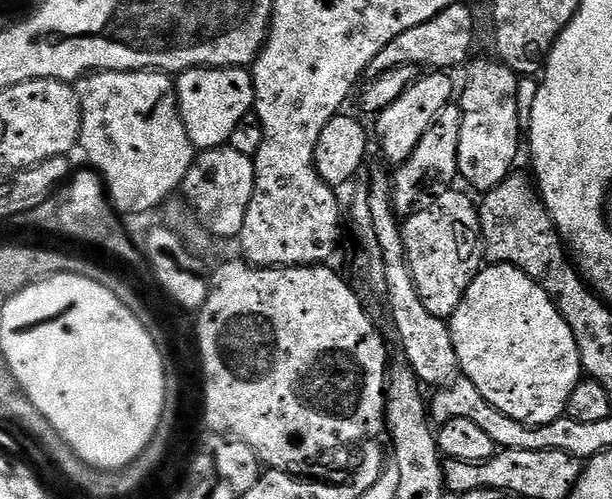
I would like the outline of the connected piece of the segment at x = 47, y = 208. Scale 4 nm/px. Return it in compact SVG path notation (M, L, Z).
M92 168L85 169L75 169L68 181L59 186L52 196L48 196L48 200L44 200L40 208L32 208L32 212L21 215L20 222L26 226L35 226L38 230L47 230L50 234L63 234L66 238L87 242L90 246L99 246L100 249L107 250L112 257L119 258L130 266L143 265L143 251L134 247L134 242L122 223L125 221L110 203L110 196L102 185L101 176Z

